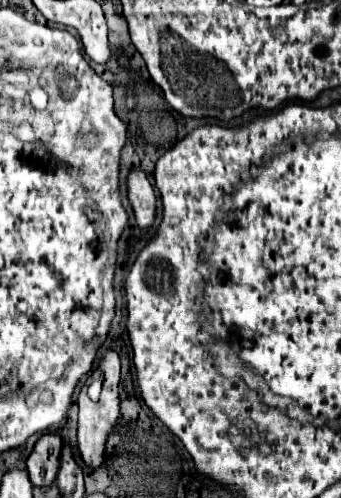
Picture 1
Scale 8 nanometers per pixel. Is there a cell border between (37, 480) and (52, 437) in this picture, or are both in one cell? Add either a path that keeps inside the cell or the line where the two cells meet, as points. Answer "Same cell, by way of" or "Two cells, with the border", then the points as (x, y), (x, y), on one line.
Same cell, by way of (34, 477), (43, 451)

